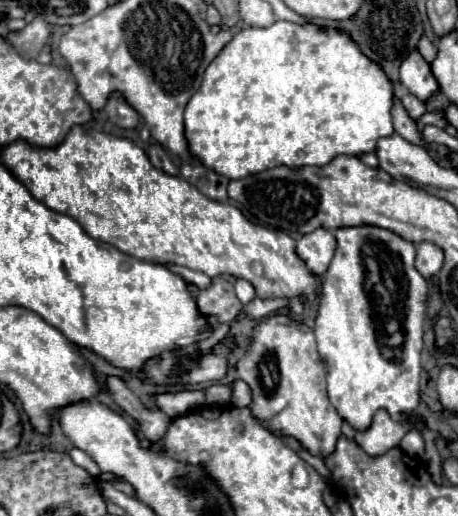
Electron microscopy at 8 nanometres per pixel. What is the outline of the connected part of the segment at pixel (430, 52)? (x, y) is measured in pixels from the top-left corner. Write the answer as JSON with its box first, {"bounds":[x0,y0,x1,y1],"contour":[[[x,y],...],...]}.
{"bounds":[418,36,436,64],"contour":[[[422,36],[422,42],[418,44],[418,52],[422,54],[422,58],[424,58],[428,64],[432,64],[434,58],[436,58],[436,46],[434,46],[426,36]]]}

